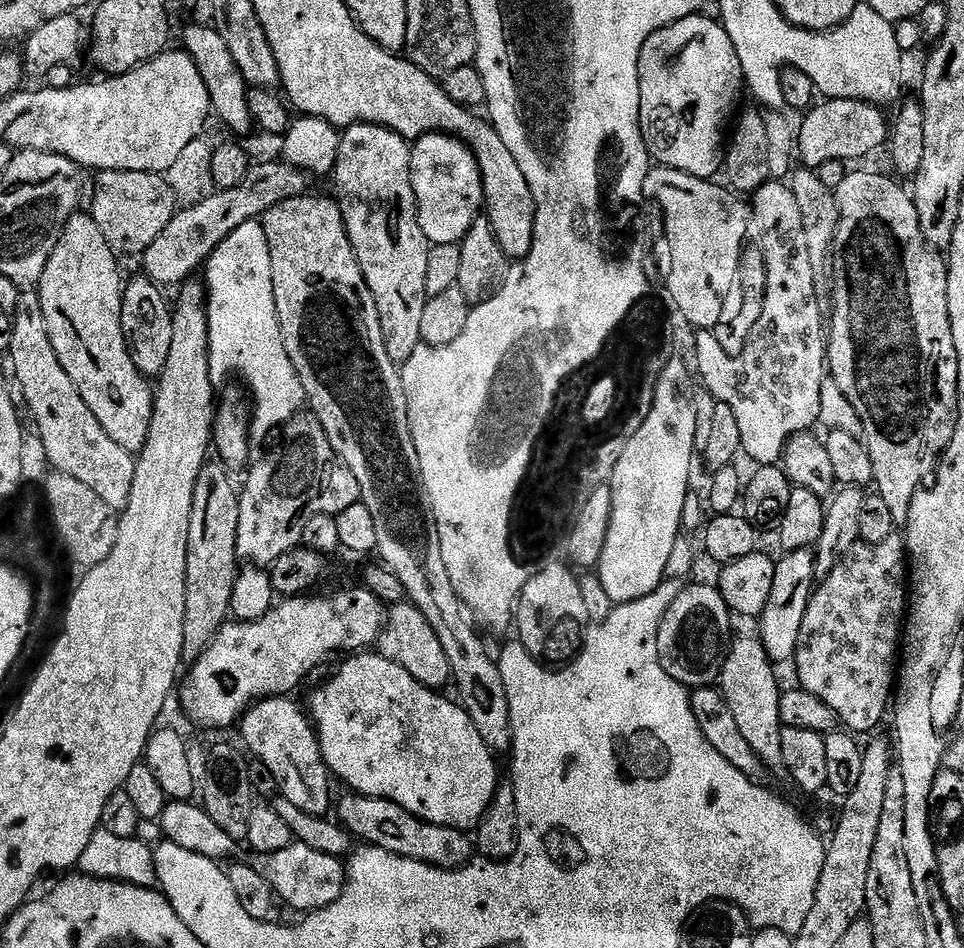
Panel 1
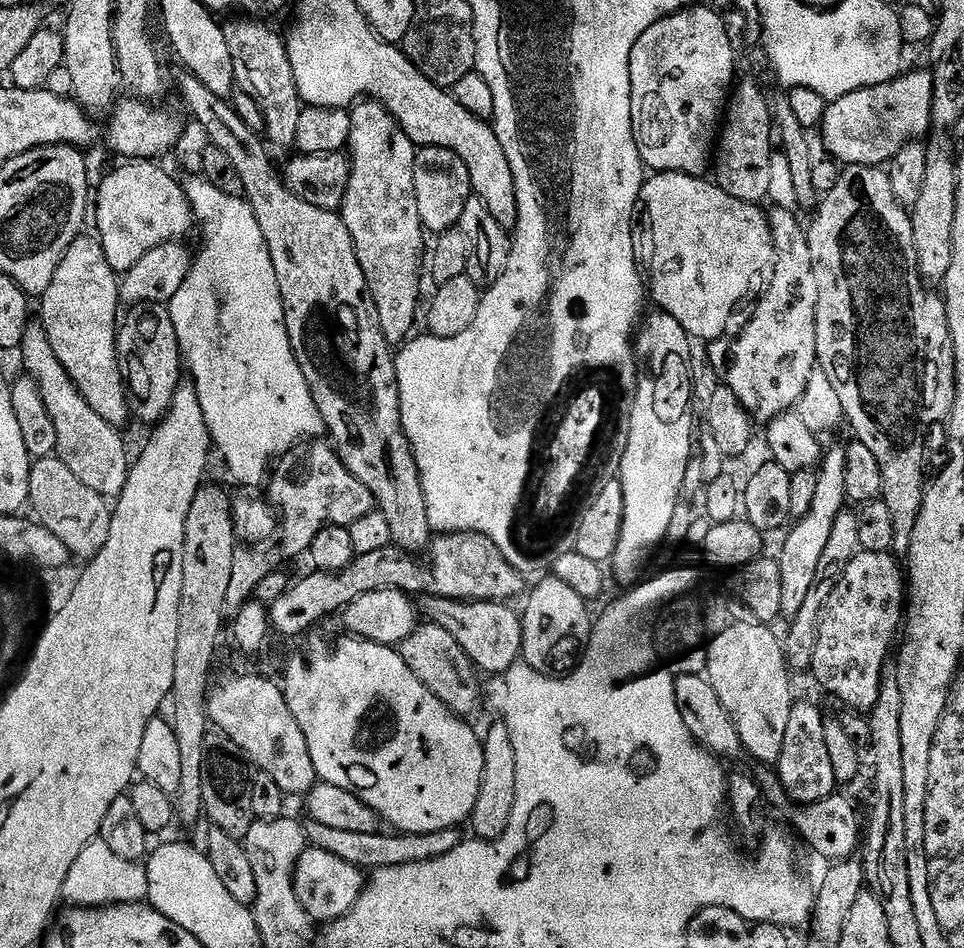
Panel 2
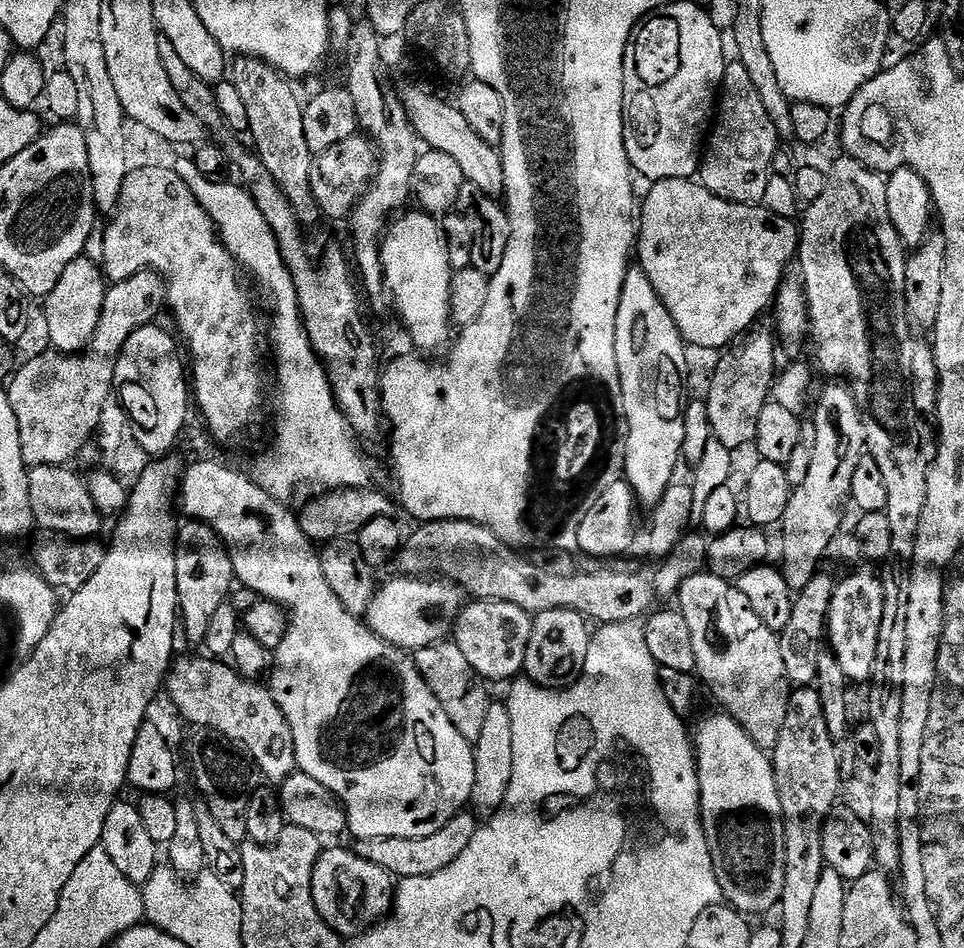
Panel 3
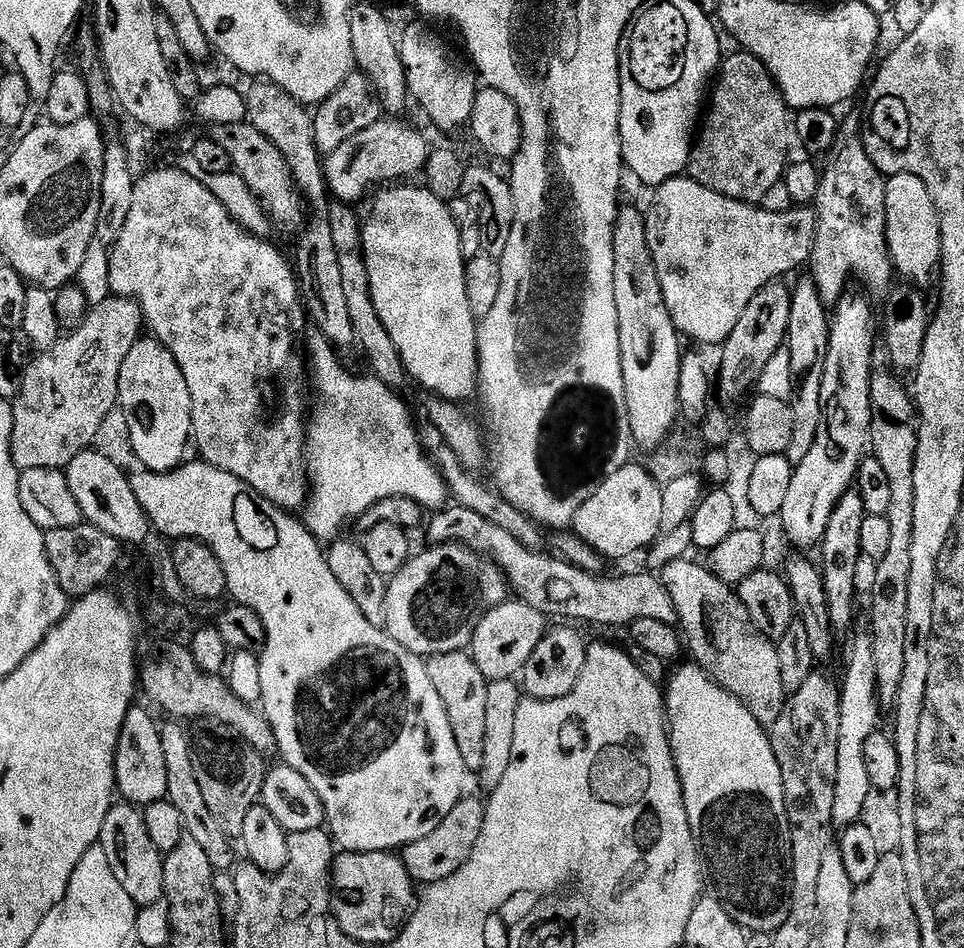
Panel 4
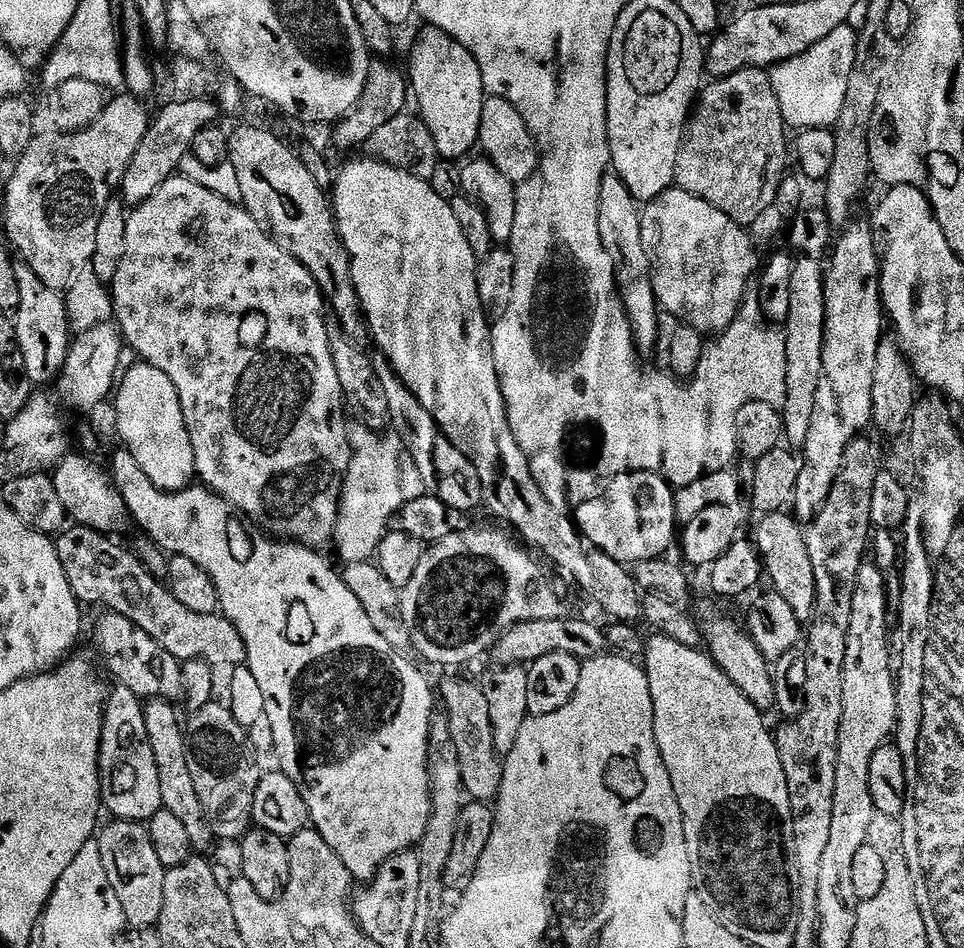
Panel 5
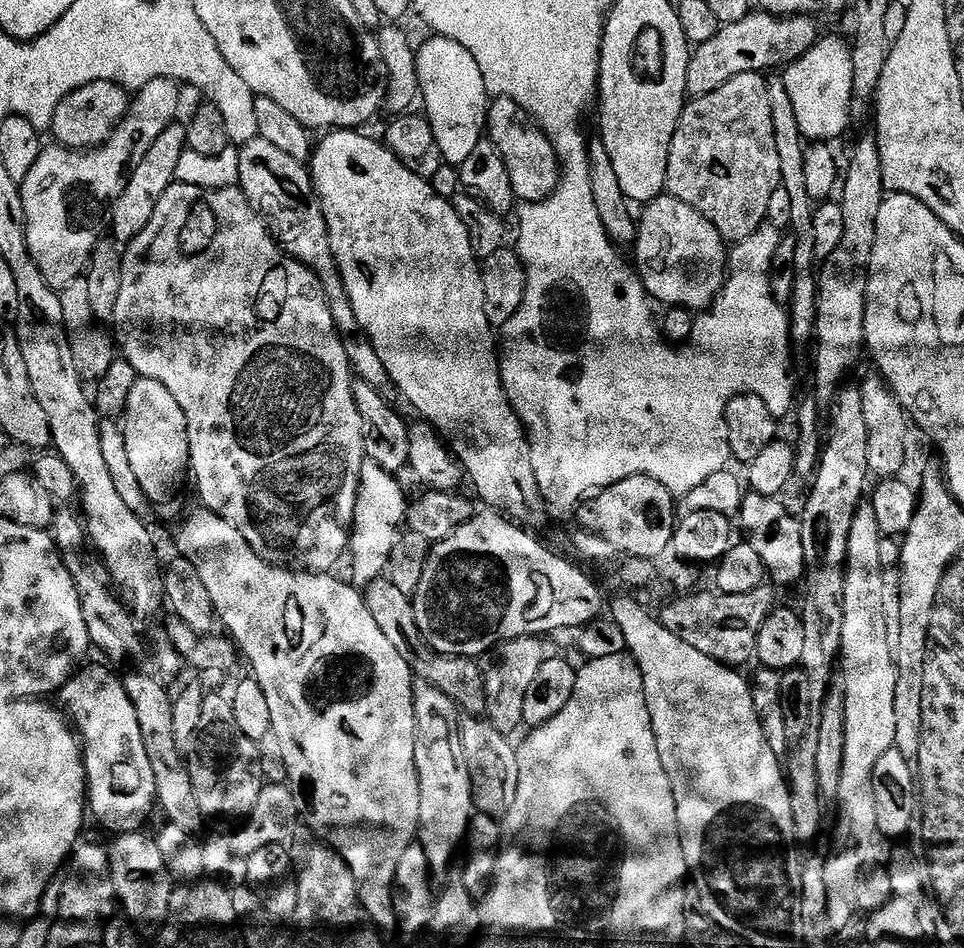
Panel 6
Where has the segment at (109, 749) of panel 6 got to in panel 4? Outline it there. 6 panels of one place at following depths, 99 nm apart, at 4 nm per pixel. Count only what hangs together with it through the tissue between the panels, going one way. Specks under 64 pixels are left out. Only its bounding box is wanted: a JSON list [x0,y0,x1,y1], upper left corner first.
[116,706,167,806]

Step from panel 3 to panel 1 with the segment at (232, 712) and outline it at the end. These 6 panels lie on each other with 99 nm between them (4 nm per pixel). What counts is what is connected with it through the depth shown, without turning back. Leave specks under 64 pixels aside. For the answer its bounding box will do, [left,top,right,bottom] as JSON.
[238,696,334,818]

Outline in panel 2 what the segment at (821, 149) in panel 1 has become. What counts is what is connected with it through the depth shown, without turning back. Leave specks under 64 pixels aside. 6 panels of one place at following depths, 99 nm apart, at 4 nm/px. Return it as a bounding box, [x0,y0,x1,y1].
[818,70,932,166]

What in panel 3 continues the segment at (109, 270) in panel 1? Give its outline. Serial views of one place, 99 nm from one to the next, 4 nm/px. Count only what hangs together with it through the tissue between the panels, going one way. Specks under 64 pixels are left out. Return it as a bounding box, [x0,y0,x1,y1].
[43,258,106,354]

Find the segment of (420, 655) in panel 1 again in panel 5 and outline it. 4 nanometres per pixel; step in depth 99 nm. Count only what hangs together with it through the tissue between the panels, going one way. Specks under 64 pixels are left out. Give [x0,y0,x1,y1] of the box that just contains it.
[438,680,504,802]

